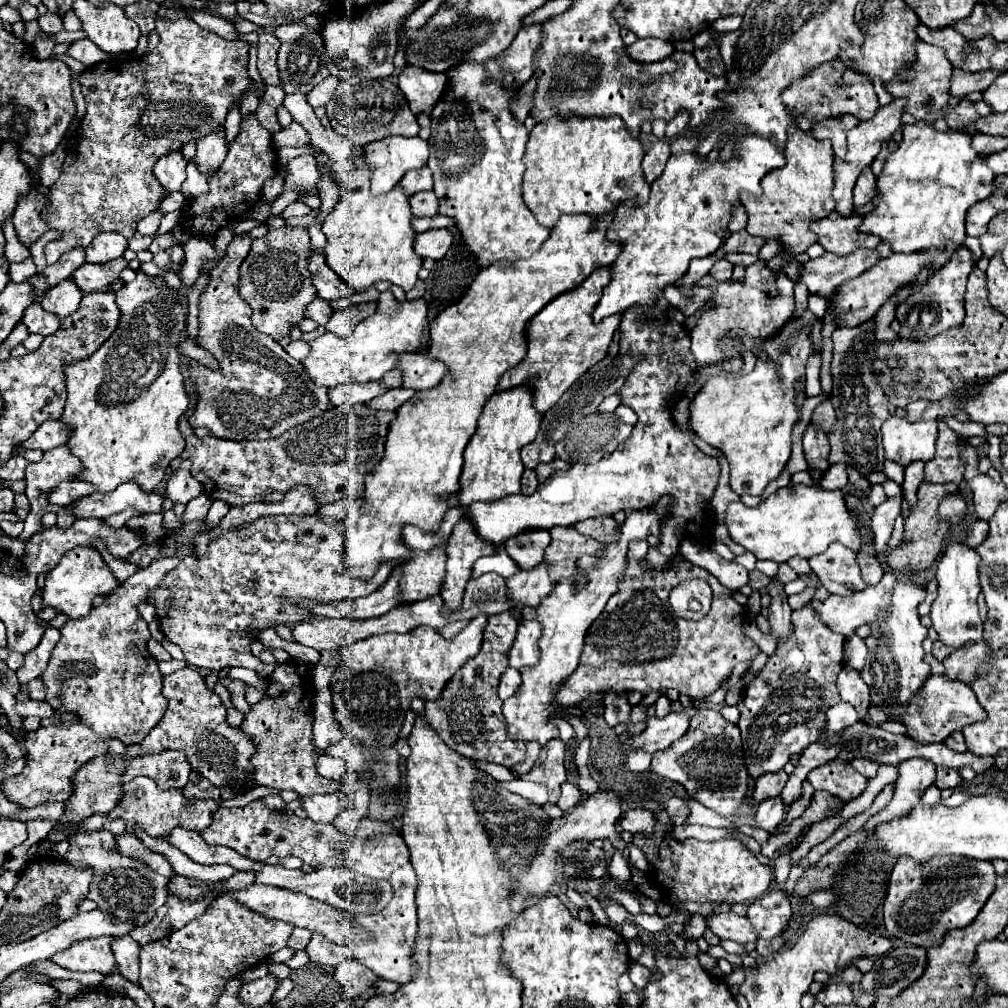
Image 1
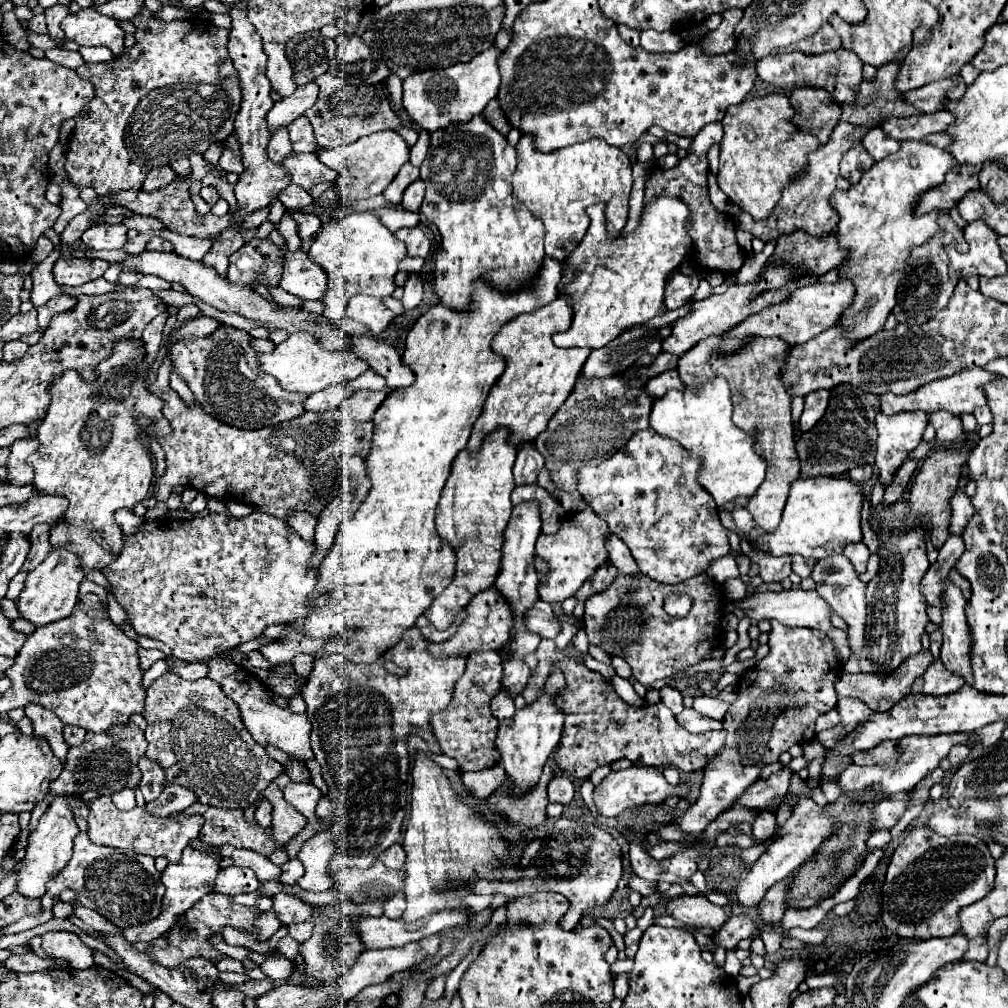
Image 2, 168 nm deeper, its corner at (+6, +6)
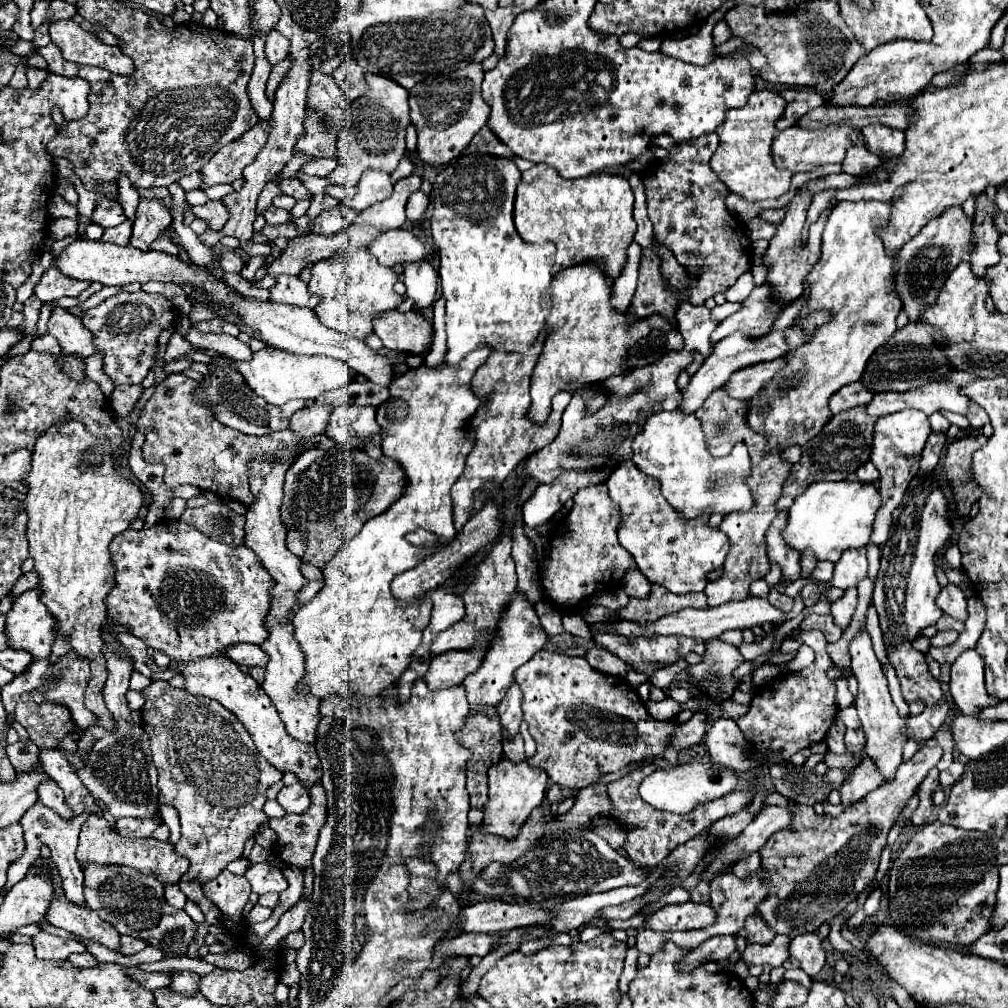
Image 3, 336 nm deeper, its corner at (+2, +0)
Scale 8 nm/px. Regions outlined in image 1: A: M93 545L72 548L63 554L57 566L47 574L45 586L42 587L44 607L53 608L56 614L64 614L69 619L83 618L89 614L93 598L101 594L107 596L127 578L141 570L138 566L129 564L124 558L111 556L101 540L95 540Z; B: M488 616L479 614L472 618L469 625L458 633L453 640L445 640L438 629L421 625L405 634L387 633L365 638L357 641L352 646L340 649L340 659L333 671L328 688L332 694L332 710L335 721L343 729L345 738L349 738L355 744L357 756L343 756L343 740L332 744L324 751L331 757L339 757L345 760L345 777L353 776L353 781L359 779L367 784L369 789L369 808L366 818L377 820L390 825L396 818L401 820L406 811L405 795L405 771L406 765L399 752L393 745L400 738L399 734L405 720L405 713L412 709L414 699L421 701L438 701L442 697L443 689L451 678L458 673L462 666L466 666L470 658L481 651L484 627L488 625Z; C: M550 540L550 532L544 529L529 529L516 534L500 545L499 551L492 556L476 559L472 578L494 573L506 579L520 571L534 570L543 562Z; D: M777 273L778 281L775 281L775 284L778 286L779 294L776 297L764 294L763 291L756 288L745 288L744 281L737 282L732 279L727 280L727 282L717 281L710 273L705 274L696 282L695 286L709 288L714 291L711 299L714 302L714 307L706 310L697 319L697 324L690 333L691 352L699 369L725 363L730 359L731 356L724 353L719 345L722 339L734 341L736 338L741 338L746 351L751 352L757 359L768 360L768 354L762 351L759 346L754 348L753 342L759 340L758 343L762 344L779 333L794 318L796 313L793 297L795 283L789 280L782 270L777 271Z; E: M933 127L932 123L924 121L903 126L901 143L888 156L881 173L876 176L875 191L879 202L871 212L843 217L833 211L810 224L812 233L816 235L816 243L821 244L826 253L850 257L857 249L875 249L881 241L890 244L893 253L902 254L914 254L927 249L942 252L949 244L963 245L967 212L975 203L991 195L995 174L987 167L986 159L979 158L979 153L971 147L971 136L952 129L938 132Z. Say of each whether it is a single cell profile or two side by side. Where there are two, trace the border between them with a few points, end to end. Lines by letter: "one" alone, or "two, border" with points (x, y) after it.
A: two, border (93, 546), (101, 555), (106, 566), (119, 584)
B: one
C: two, border (502, 545), (511, 558), (520, 570)
D: one
E: two, border (864, 215), (856, 228), (862, 233), (875, 235), (882, 240)

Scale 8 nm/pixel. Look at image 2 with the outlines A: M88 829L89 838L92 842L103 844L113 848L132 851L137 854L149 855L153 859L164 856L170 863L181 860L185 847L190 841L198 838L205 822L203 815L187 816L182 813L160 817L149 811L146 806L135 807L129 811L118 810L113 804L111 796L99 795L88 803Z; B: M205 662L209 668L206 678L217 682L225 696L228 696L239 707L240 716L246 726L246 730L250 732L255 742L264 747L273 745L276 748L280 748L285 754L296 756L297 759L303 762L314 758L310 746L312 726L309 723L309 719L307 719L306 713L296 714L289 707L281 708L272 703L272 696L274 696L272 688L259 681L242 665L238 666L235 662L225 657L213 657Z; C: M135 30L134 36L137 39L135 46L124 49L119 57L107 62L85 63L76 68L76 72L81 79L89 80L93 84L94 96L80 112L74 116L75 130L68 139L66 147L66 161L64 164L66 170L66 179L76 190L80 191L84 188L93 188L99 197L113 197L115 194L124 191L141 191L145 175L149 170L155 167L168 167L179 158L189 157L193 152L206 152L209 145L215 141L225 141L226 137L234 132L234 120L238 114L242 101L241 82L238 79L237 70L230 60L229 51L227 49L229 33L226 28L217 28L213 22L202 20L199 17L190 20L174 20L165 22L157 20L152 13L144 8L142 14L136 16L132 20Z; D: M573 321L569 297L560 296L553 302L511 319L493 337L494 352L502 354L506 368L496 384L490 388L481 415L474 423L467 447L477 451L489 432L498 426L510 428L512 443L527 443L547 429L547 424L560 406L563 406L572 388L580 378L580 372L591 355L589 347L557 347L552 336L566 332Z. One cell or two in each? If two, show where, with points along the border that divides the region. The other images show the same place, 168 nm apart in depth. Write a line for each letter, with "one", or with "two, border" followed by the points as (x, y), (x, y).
A: one
B: one
C: one
D: one

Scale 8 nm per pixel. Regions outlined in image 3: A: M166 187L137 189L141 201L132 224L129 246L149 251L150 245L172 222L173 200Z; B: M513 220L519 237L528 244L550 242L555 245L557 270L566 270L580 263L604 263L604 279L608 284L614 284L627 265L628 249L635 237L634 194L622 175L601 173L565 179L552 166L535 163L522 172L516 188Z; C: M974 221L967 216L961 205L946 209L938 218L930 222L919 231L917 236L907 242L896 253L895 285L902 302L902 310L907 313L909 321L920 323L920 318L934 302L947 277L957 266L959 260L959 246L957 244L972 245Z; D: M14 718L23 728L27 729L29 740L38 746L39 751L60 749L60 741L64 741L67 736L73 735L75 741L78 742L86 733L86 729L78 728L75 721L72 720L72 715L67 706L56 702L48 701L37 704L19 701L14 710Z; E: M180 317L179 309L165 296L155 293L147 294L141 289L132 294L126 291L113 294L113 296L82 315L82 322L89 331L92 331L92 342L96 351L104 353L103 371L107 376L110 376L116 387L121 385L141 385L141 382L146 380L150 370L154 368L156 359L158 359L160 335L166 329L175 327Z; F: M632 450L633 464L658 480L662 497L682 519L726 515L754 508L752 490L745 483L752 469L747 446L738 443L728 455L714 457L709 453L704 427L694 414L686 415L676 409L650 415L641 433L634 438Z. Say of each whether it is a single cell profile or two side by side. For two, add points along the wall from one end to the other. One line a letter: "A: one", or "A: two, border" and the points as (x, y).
A: two, border (141, 200), (159, 201), (170, 213)
B: one
C: one
D: one
E: one
F: one

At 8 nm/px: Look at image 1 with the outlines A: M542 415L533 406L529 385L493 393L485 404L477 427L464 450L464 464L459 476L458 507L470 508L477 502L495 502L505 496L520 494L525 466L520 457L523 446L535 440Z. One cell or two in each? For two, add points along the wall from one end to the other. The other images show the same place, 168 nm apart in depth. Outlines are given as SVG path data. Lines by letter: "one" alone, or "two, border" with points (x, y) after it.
A: one

